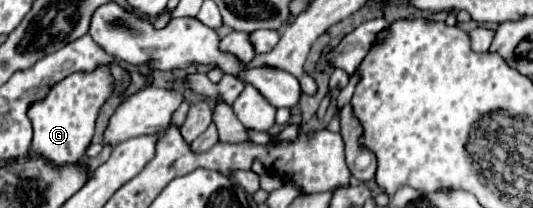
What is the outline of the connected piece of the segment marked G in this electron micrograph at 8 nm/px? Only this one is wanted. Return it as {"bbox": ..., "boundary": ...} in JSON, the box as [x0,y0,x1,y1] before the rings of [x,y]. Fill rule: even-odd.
{"bbox":[28,66,114,166],"boundary":[[[104,66],[96,68],[90,74],[72,74],[62,82],[58,82],[44,102],[36,102],[28,110],[28,116],[34,126],[32,150],[54,166],[78,164],[92,140],[98,110],[108,100],[112,90],[114,80]]]}

